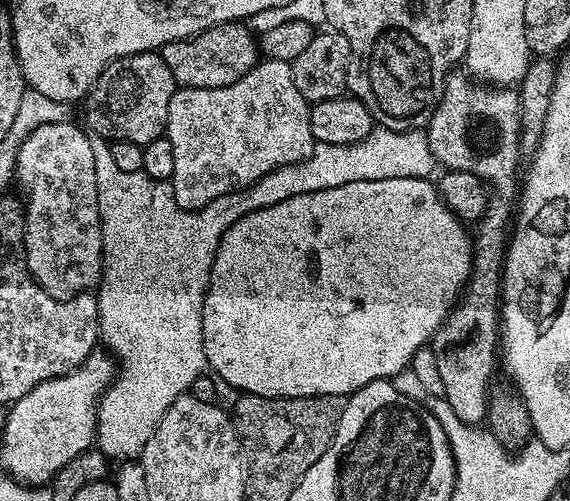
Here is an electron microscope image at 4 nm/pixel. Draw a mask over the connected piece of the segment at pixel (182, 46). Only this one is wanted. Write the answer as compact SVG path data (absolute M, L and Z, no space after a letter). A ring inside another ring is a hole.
M225 22L189 38L162 46L161 58L171 68L173 81L181 88L227 88L250 74L259 61L259 42L254 31L241 22Z

